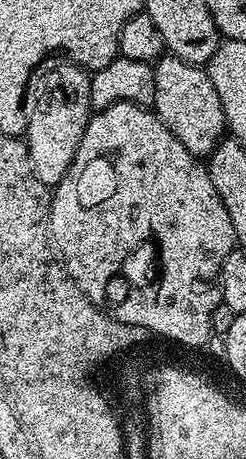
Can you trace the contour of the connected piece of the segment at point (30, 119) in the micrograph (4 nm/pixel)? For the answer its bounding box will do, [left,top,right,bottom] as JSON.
[25,55,93,187]

